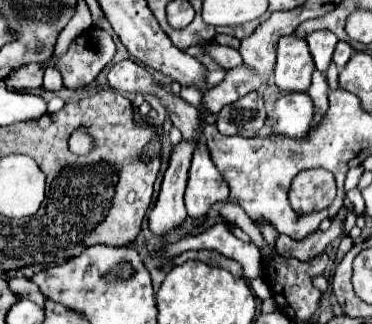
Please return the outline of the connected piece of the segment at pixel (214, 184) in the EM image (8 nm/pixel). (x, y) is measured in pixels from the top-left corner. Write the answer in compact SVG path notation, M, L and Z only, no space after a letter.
M203 143L195 149L191 169L189 169L189 181L185 191L185 209L189 217L201 219L207 215L209 207L213 207L219 201L227 201L229 187L221 173L217 171L215 163L209 157L209 149L203 147Z

